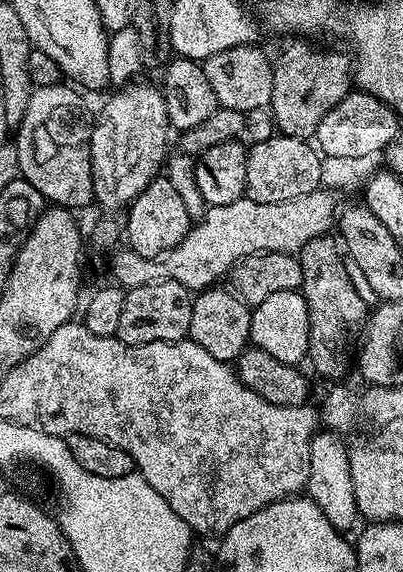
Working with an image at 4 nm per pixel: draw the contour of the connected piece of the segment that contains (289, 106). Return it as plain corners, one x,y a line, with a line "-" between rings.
303,38
292,39
292,44
273,60
273,98
269,113
284,136
298,140
314,137
317,126
341,98
353,88
353,60
343,52
326,52
314,48
314,43

